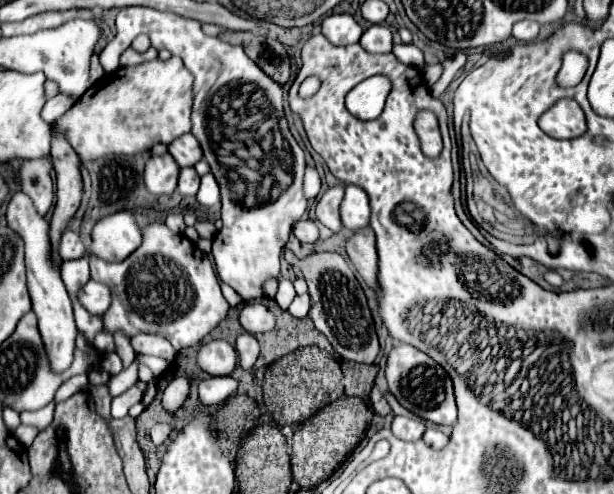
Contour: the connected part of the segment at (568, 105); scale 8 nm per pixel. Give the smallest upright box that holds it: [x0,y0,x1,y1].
[539,97,587,139]

